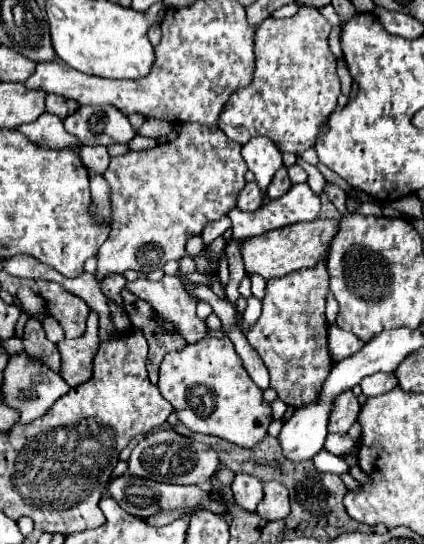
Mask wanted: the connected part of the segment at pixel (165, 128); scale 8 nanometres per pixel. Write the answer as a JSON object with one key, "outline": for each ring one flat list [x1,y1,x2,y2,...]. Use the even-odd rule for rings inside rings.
{"outline":[[146,120,140,130,142,136,150,136,150,138,164,138,172,132,172,124,164,122,164,120]]}

